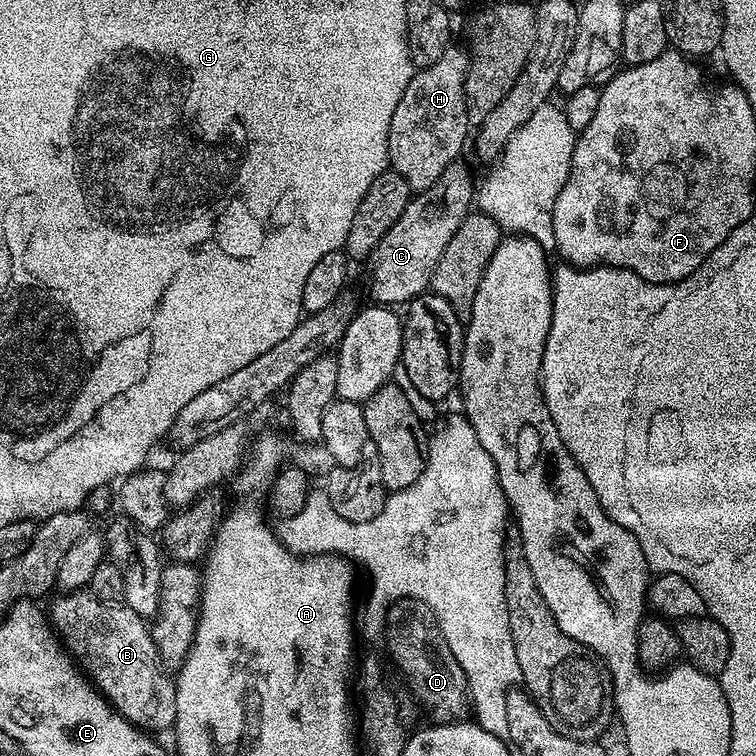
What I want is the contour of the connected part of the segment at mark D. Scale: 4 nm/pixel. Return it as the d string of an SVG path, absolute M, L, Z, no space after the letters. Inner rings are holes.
M397 600L388 606L384 615L383 643L388 643L388 652L396 663L398 671L404 675L412 696L429 712L438 724L454 724L463 721L470 712L468 687L458 662L444 641L442 630L430 610L421 600ZM432 628L432 652L428 650L428 630Z

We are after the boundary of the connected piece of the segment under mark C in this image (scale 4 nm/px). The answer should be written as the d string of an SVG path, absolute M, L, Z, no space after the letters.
M464 162L446 166L432 188L413 195L398 222L386 230L382 242L378 242L371 256L367 257L366 265L372 275L368 292L376 299L373 301L380 306L404 306L414 297L429 291L432 271L438 258L442 258L442 250L446 250L450 238L454 238L458 226L462 226L473 208L474 180L472 184L472 172Z

